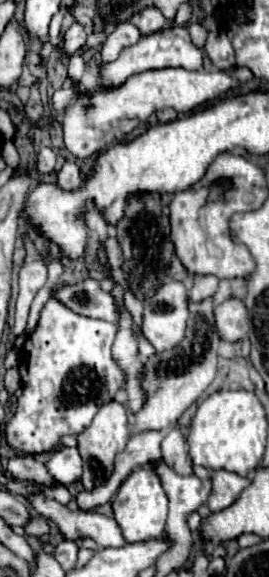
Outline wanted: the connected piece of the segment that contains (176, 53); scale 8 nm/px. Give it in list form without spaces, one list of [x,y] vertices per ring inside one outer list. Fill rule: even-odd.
[[[166,27],[158,33],[144,35],[140,41],[132,47],[126,47],[120,57],[112,63],[102,63],[102,87],[116,87],[122,85],[130,75],[142,73],[148,69],[164,69],[164,67],[182,67],[190,71],[200,71],[204,67],[204,51],[196,47],[184,27]]]

